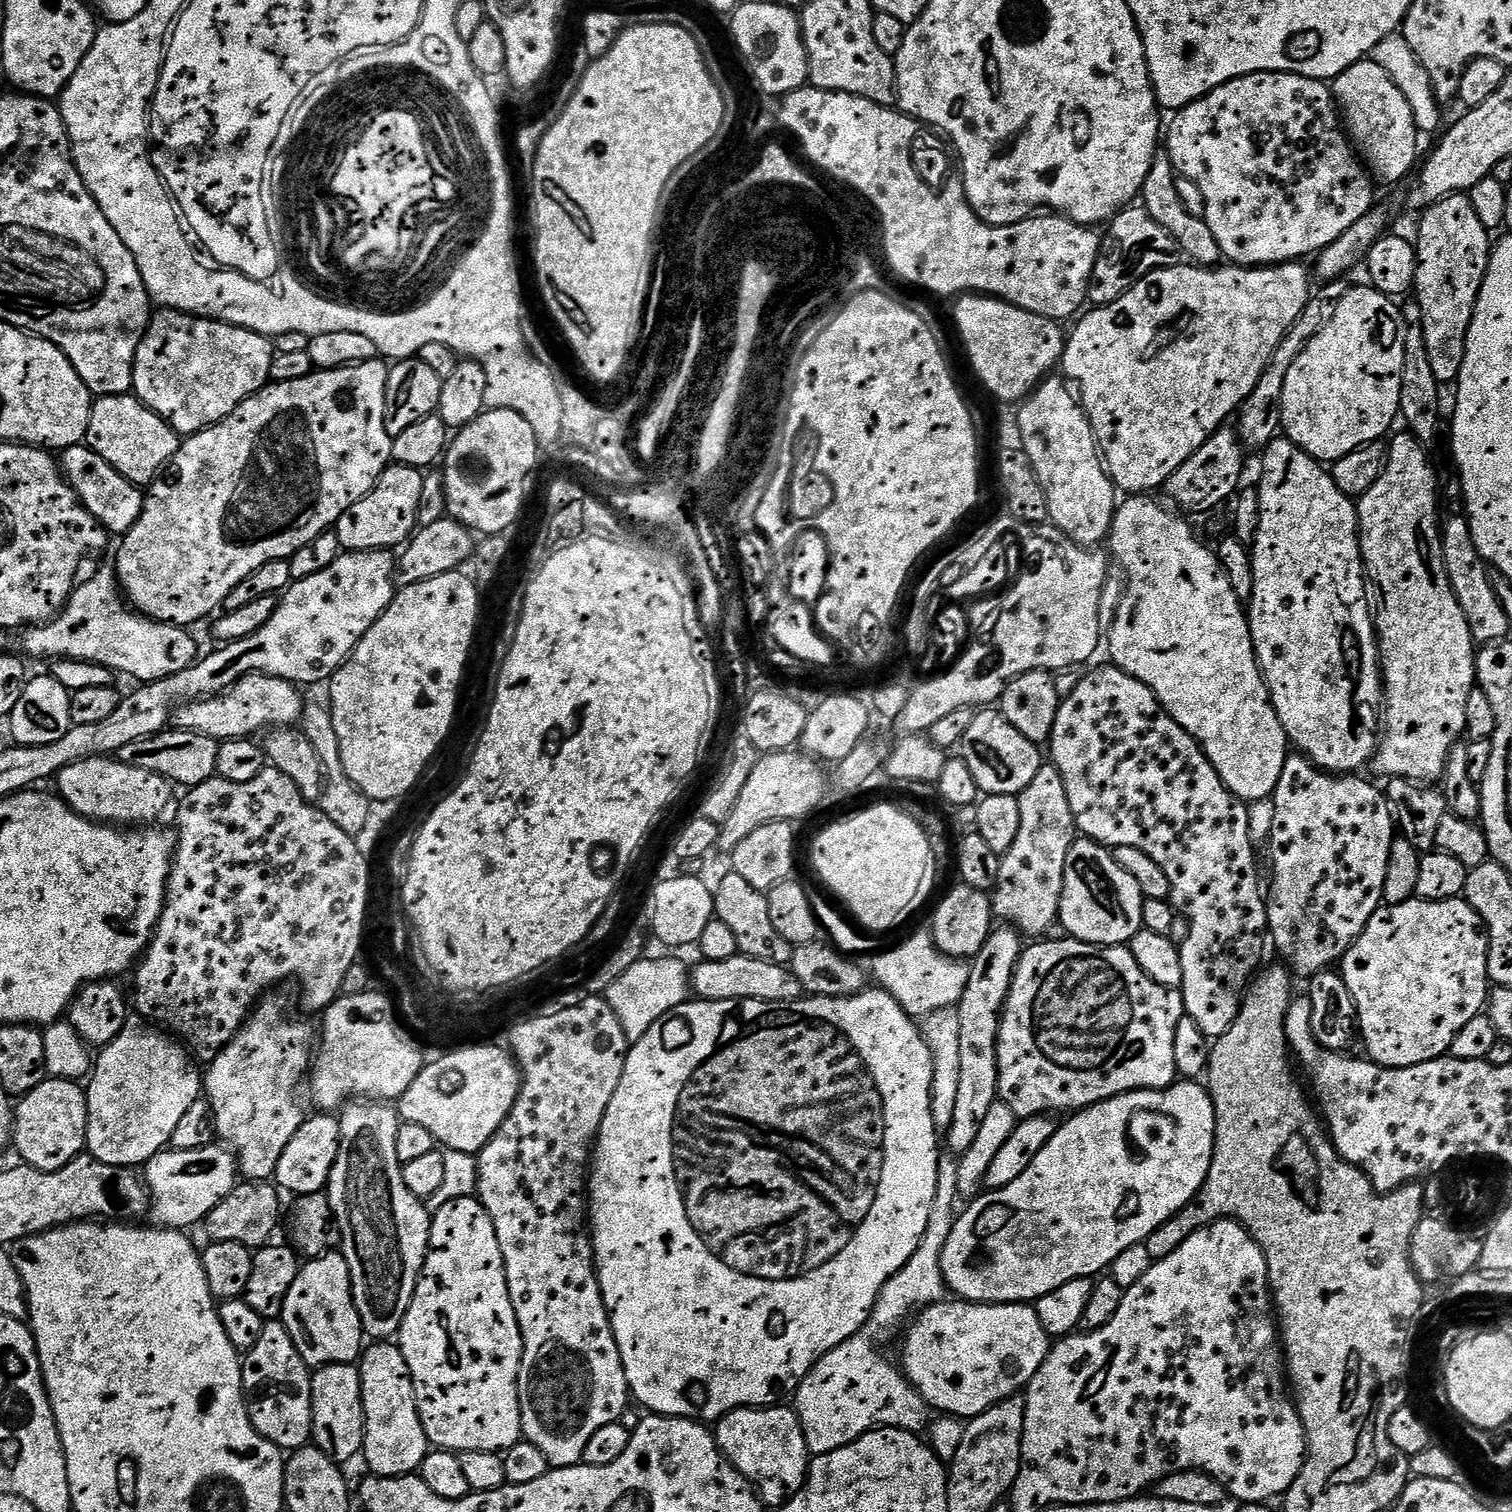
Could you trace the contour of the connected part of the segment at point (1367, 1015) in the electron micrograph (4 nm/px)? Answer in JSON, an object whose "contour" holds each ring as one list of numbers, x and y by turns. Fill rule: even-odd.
{"contour":[[1413,898,1401,904,1384,904,1370,918,1370,922,1362,930,1362,934,1350,946,1338,964,1346,986,1356,1003,1356,1023,1358,1025,1358,1036,1364,1040,1364,1048,1367,1059,1382,1068,1405,1068,1406,1066,1418,1066,1422,1062,1430,1062,1445,1055,1451,1049,1454,1038,1470,1018,1481,1015,1485,1011,1490,991,1488,979,1488,932,1484,928,1482,918,1468,905,1463,898,1454,900,1421,900]]}

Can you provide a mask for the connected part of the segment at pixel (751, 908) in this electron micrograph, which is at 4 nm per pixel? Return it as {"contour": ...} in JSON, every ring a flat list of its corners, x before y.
{"contour":[[731,870,725,872,725,876,720,880,720,885,715,885,714,888,716,897,714,916,715,919,726,922,726,927,734,934,734,939,738,941,739,955,758,958,762,962,791,965,794,945,786,942,786,938,782,938,782,934,778,934,774,922,770,922,767,895,754,890,754,886,750,886,750,882,746,882,746,878,742,878,742,874]]}

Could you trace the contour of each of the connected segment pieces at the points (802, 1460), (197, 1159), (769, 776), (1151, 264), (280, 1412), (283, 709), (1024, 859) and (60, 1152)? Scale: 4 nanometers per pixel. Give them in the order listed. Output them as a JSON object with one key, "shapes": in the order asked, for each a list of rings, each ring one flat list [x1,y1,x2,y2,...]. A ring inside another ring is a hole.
{"shapes":[[[784,1406,736,1408,720,1417,714,1428,716,1445,723,1450,725,1458,751,1482,772,1510,778,1510,804,1489,810,1463,800,1419,791,1407,780,1407]],[[216,1142,198,1150,165,1150,147,1160,142,1175,150,1193,151,1223,157,1228,192,1230,188,1228,203,1225,214,1206,236,1189,236,1153]],[[800,750,770,752,761,755,756,761,746,786,742,786,742,795,734,805,734,814,720,825,719,851,730,854,735,850,746,834,754,834,758,826,770,822,787,820,797,822,807,812,812,812,824,800,824,791,830,788,830,780,824,777,821,761]],[[1129,206,1116,213,1107,228,1108,237,1103,237,1088,283,1087,301,1093,306,1114,302,1150,273,1181,263,1182,253,1178,242,1169,232,1162,230,1162,226,1158,226,1158,222,1154,222,1154,218,1150,218,1142,206]],[[272,1318,265,1323,262,1338,258,1338,254,1350,250,1350,243,1357,242,1367,244,1370,244,1401,248,1404,248,1413,252,1419,254,1430,258,1430,258,1434,262,1434,262,1438,266,1438,272,1444,277,1444,282,1450,295,1450,305,1447,312,1440,312,1372,308,1363,302,1358,302,1354,298,1354,298,1350,294,1346,294,1338,290,1338,286,1326,279,1319]],[[254,672,251,676,242,677,219,696,205,696,181,703,175,709,174,724,177,729,206,734,221,742,247,740,255,737,255,732,263,733,265,730,295,725,304,715,306,703,305,697,300,697,300,692,301,689,290,680]],[[1051,762,1041,763,1030,786,1019,794,1022,826,1014,846,1000,858,998,882,991,893,992,914,1028,938,1043,937,1060,918,1062,878,1066,874,1066,854,1078,838,1076,819,1066,798,1062,774]],[[49,1078,41,1082,34,1090,30,1090,24,1096,19,1097,18,1103,14,1108,14,1148,20,1151,20,1156,25,1165,29,1168,37,1168,43,1172,56,1172,62,1166,66,1166,75,1156,81,1155,85,1151,86,1145,90,1140,90,1117,88,1115,88,1097,85,1089,74,1080,58,1080]]]}

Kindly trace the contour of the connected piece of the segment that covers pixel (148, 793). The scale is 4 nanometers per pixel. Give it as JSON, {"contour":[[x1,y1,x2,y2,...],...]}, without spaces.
{"contour":[[95,756,66,766,55,777,58,795,79,816,113,826,152,826,168,808,173,785,164,776,138,766,126,766,112,756]]}

